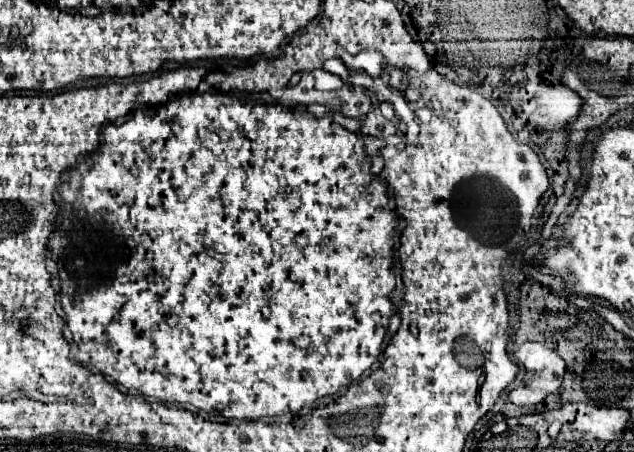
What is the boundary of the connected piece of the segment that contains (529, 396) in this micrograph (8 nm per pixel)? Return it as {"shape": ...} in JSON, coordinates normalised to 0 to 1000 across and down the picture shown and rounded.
{"shape":[[[842,754],[820,763],[811,790],[826,808],[830,830],[823,847],[804,865],[804,887],[820,900],[836,900],[874,869],[890,834],[886,790]]]}

